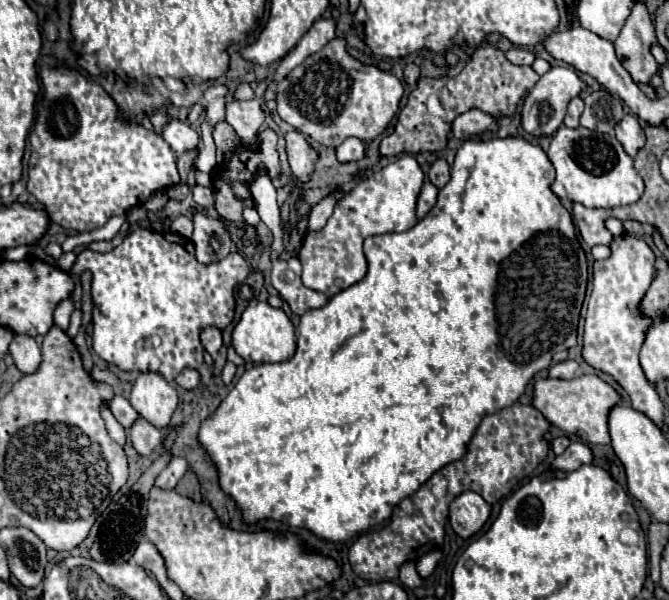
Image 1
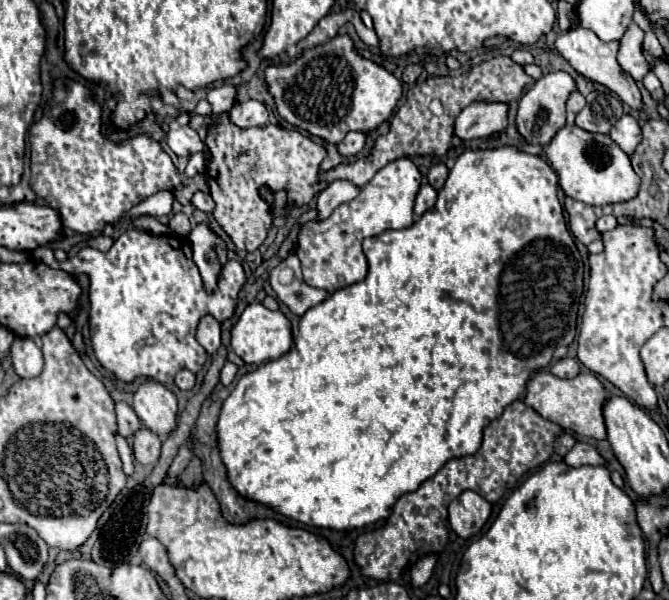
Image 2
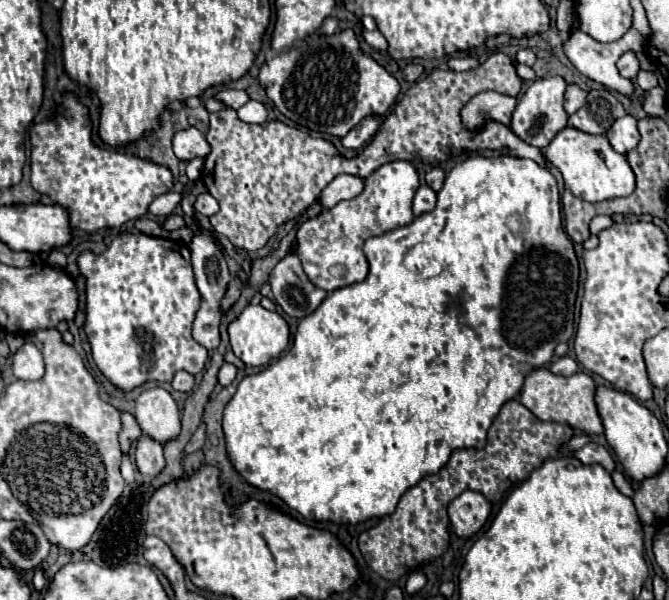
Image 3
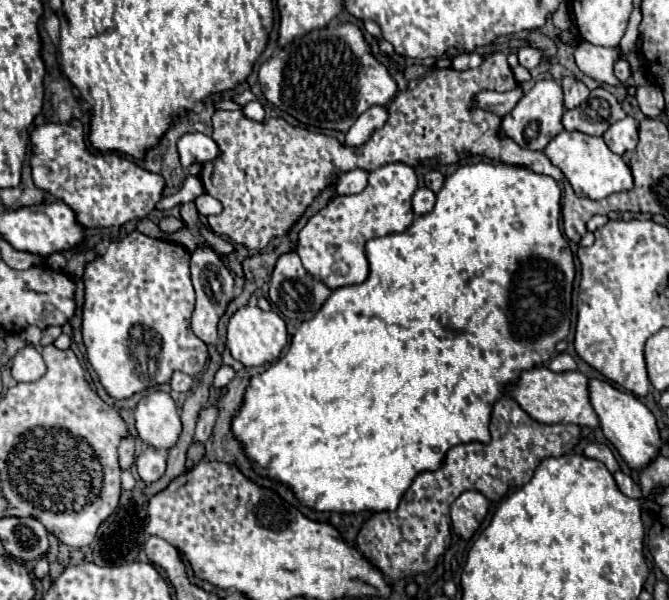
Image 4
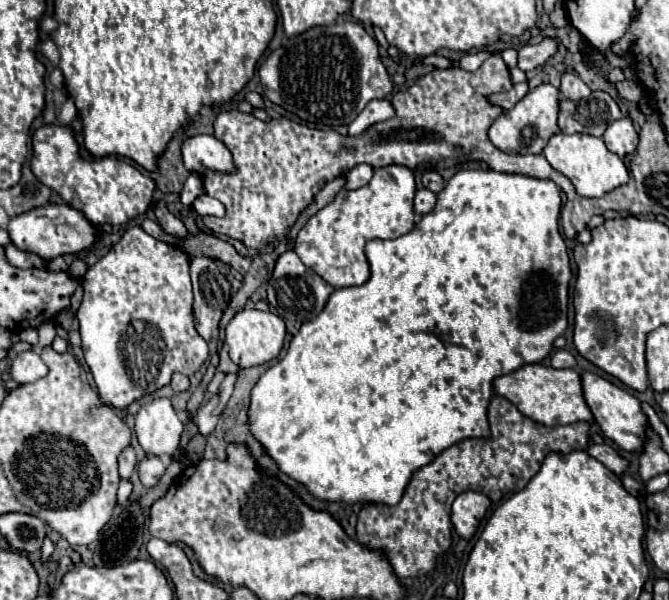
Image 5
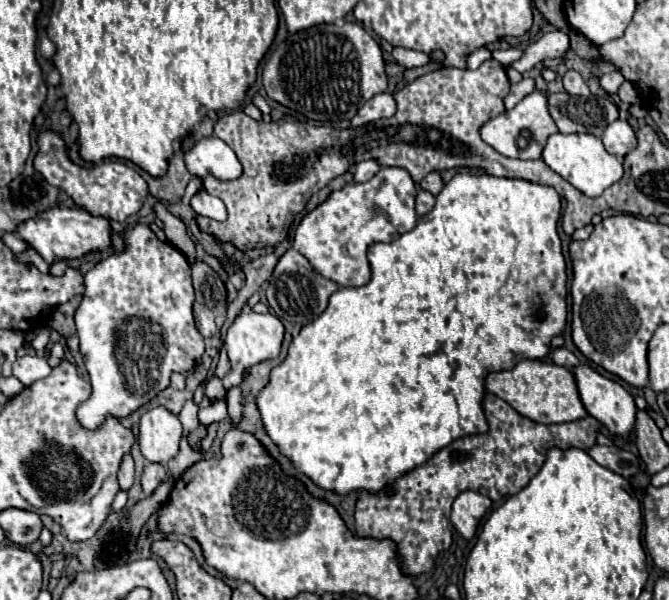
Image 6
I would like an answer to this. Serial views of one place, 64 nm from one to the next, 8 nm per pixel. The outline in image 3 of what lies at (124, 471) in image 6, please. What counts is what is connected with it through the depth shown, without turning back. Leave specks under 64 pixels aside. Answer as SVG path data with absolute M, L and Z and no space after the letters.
M122 410L122 412L120 412L120 420L122 420L120 448L122 448L122 452L130 452L130 444L132 444L132 440L138 440L138 438L142 436L142 432L140 432L140 426L136 424L134 414Z

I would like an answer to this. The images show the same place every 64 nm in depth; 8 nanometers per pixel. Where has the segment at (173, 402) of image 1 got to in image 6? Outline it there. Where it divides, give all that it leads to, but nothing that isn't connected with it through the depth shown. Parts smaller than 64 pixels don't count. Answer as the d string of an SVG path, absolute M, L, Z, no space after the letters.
M156 406L142 414L138 444L146 460L168 462L178 454L182 424L176 414L164 406Z

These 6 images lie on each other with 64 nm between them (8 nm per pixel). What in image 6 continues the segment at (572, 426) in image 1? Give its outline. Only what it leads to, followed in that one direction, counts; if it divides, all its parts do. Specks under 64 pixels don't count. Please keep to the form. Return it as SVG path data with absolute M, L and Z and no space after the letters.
M522 360L512 370L492 372L486 378L486 390L506 400L522 416L540 424L562 424L562 422L574 422L588 416L586 408L582 406L572 370L550 362Z

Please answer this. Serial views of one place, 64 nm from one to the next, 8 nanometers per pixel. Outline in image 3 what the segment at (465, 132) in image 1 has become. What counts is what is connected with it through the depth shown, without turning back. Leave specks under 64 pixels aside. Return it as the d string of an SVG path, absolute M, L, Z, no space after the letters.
M482 92L462 108L460 118L468 132L482 132L488 120L508 126L514 106L516 98L512 96L504 96L498 92Z

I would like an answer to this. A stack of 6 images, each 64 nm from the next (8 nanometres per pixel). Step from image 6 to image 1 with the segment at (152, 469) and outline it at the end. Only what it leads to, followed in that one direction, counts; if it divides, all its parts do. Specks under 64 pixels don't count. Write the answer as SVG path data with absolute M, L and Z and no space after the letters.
M138 418L136 424L132 424L132 428L130 428L130 438L132 438L132 444L138 450L138 454L150 456L162 440L162 432L156 426L152 426L148 420Z

